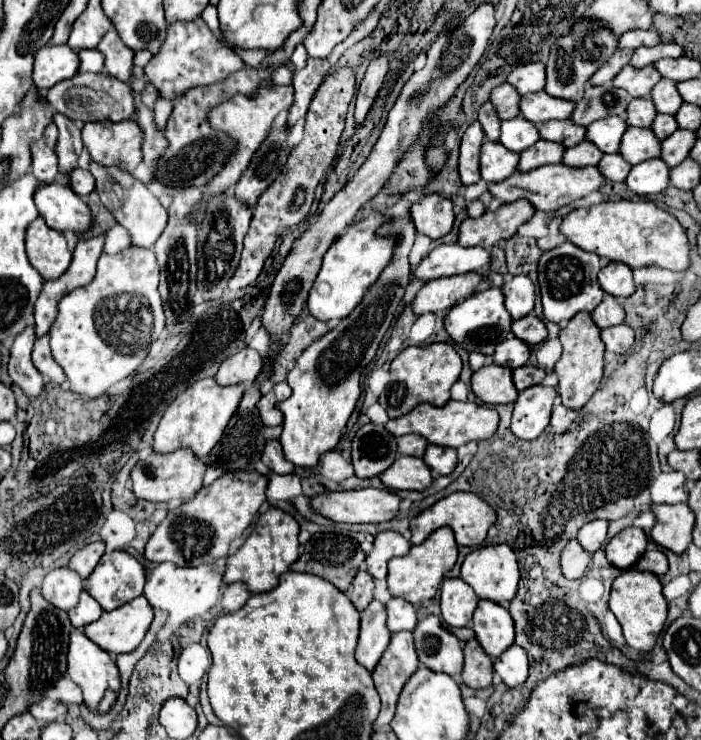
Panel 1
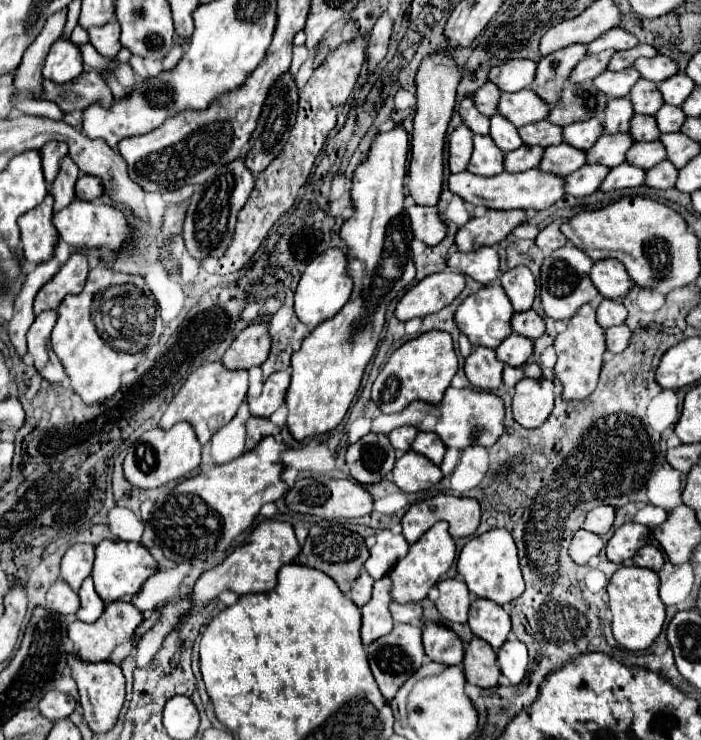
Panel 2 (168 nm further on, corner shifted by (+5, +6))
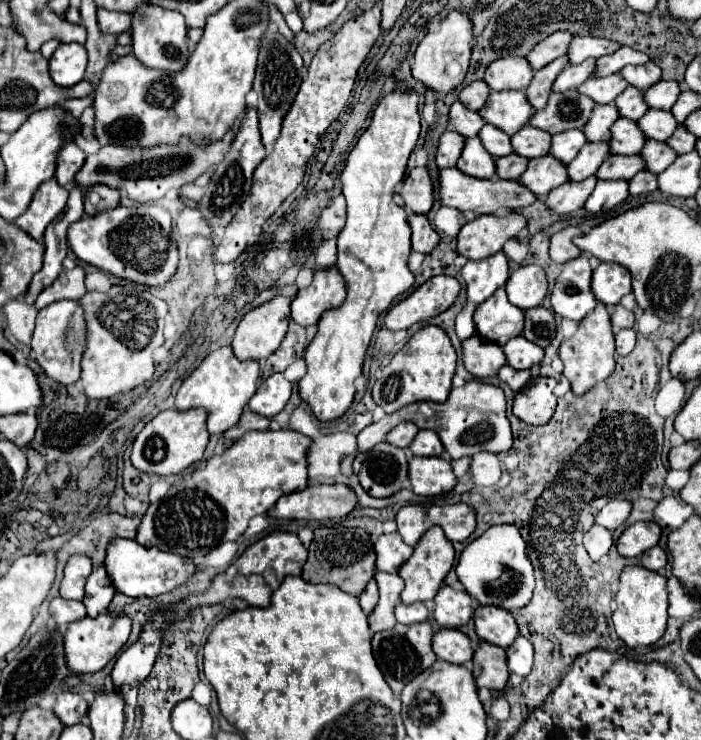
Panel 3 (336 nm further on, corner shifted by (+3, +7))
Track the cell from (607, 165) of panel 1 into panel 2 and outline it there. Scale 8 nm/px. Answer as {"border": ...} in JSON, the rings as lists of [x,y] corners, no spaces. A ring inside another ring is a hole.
{"border":[[[583,165],[569,177],[565,177],[565,191],[573,197],[587,197],[591,195],[607,177],[609,167],[605,165]]]}

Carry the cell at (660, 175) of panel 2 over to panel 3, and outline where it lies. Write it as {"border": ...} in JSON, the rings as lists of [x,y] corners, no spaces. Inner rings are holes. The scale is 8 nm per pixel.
{"border":[[[637,172],[631,180],[629,180],[629,194],[631,196],[641,196],[641,194],[647,194],[647,192],[653,192],[657,188],[657,176],[651,172]]]}

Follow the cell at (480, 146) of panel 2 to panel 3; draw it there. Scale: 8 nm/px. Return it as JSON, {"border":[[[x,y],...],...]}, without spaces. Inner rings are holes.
{"border":[[[477,136],[465,140],[465,148],[457,160],[457,168],[473,178],[489,180],[495,176],[495,160],[491,158],[489,152],[485,152],[483,144],[479,144]]]}

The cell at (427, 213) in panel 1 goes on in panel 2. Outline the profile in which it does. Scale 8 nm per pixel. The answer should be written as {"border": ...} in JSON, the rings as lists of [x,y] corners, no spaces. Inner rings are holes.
{"border":[[[413,205],[407,209],[409,219],[411,219],[411,229],[417,239],[421,239],[427,245],[437,245],[445,233],[447,233],[447,223],[441,219],[437,207],[421,207]]]}

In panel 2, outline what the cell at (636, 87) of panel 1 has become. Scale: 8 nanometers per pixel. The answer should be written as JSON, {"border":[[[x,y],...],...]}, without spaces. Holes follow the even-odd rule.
{"border":[[[629,67],[629,69],[623,69],[623,71],[605,71],[601,73],[599,77],[595,77],[593,85],[605,93],[607,97],[627,97],[629,95],[629,89],[637,83],[641,75],[637,73],[637,69]]]}

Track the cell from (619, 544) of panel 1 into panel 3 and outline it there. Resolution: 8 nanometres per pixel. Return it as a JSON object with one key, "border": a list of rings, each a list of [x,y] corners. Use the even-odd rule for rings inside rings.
{"border":[[[635,522],[617,540],[617,550],[621,556],[641,556],[645,550],[657,546],[659,538],[661,528],[657,522]]]}

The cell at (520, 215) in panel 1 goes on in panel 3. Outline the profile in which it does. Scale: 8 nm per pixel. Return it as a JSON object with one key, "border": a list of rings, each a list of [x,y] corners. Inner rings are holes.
{"border":[[[485,214],[467,222],[457,234],[457,254],[467,260],[483,260],[503,248],[503,244],[527,226],[527,220],[521,214],[493,216]]]}

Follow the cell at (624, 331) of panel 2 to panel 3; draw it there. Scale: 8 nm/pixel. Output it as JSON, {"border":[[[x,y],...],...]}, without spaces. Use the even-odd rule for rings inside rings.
{"border":[[[619,330],[615,334],[615,342],[617,342],[617,354],[619,356],[627,356],[633,348],[635,348],[635,330]]]}

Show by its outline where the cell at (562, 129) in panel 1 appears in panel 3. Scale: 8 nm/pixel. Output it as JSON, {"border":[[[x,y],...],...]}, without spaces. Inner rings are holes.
{"border":[[[523,126],[515,136],[511,136],[511,146],[513,152],[525,158],[539,158],[549,152],[551,146],[551,134],[533,128],[533,126]]]}

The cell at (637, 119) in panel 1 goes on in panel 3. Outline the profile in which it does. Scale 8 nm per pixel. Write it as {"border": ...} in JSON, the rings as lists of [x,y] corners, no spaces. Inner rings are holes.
{"border":[[[613,104],[595,106],[589,122],[583,128],[583,134],[587,136],[587,142],[607,142],[611,140],[611,124],[619,118],[617,108]]]}

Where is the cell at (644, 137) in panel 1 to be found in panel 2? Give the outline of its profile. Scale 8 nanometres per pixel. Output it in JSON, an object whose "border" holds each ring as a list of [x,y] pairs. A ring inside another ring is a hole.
{"border":[[[629,133],[601,135],[599,141],[587,151],[587,163],[601,163],[609,167],[617,167],[625,161],[625,151],[631,149],[633,137]]]}

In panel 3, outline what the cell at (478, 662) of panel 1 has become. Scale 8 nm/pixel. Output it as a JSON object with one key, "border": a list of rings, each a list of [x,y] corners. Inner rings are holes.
{"border":[[[483,642],[479,650],[475,650],[473,656],[473,676],[479,688],[489,690],[503,690],[509,680],[507,670],[507,656],[505,650],[493,644]]]}

